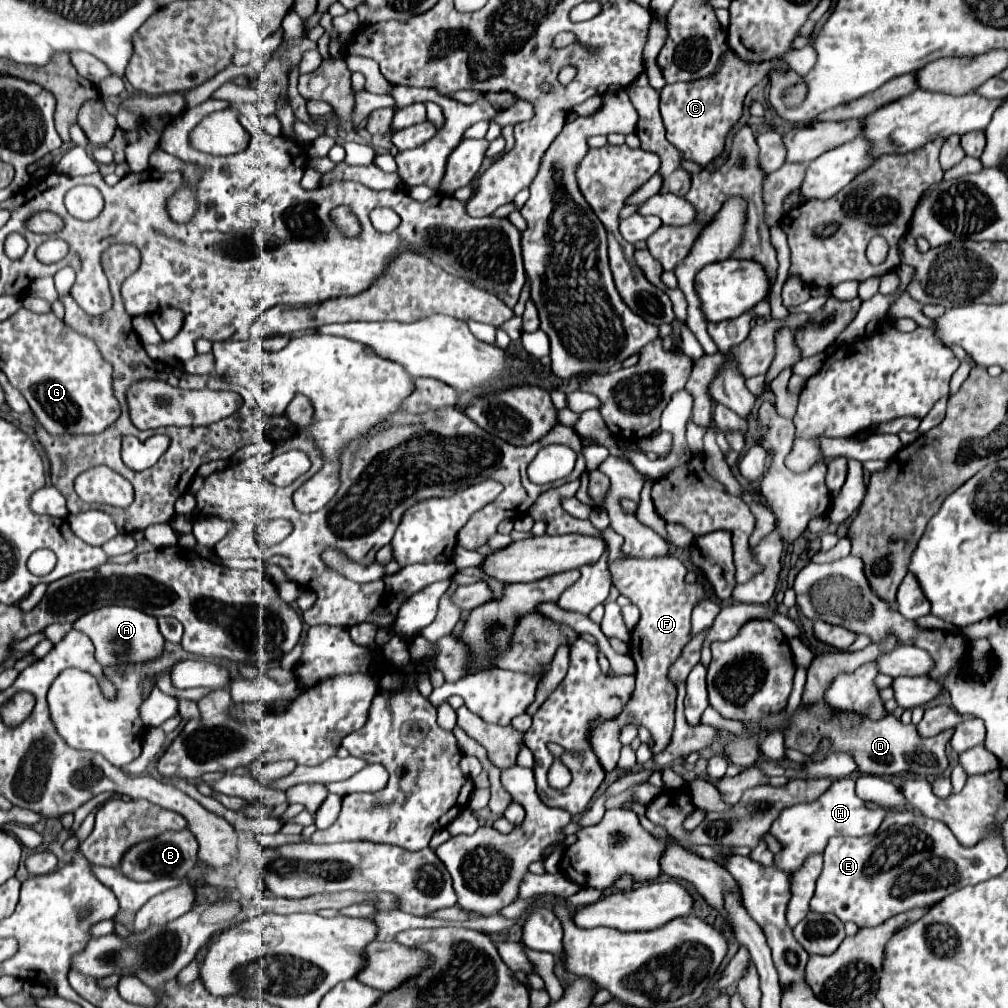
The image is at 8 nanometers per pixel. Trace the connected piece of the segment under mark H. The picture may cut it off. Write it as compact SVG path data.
M837 779L819 799L811 803L799 803L781 811L781 815L775 819L769 830L769 833L783 845L781 852L774 855L773 864L787 874L794 874L803 867L809 855L823 853L831 837L875 835L885 815L887 813L883 809L871 809L857 797L853 779Z

